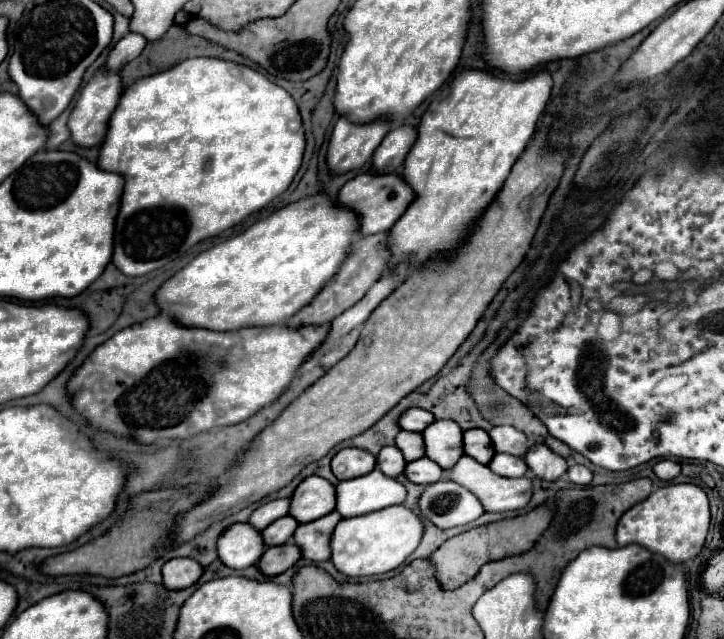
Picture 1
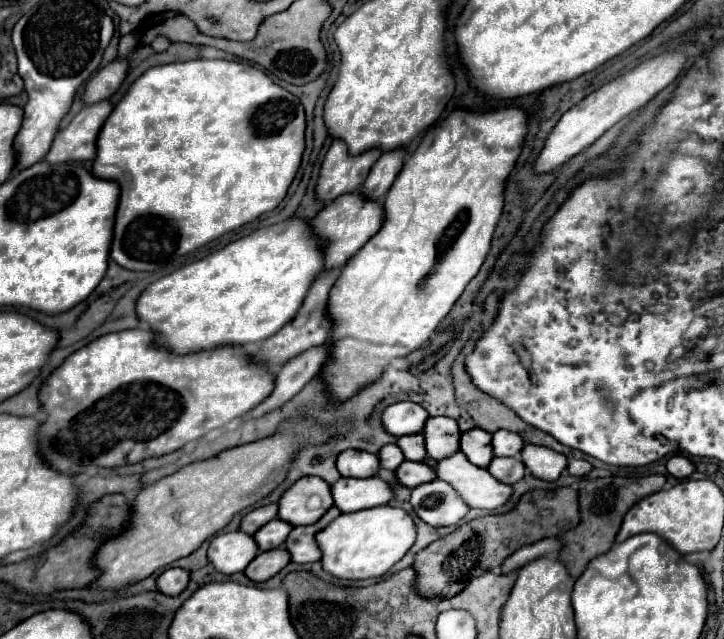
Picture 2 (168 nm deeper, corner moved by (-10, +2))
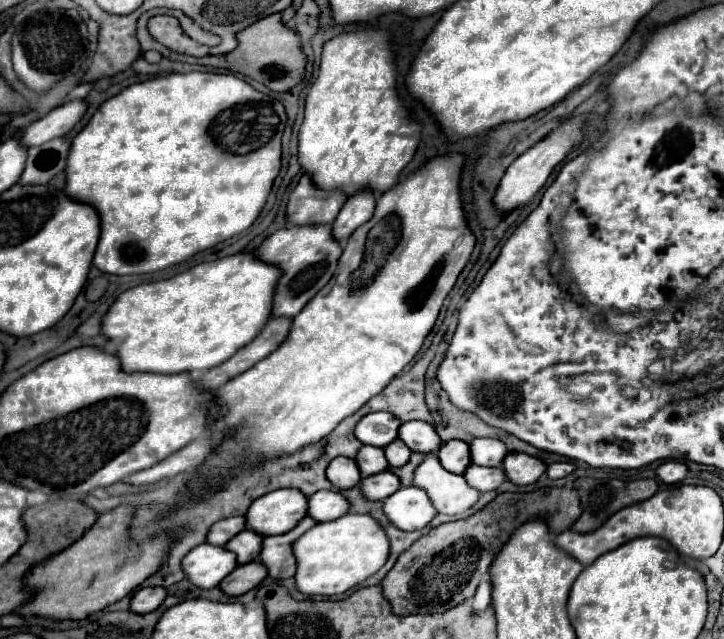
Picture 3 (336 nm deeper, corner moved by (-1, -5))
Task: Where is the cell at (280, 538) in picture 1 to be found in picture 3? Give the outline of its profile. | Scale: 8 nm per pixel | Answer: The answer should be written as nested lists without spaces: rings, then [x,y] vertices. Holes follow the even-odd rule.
[[[246,529],[246,531],[240,531],[240,535],[236,535],[234,539],[230,539],[230,543],[226,543],[226,549],[236,553],[238,563],[244,565],[258,559],[262,551],[262,541],[264,541],[262,535],[258,535],[252,529]]]

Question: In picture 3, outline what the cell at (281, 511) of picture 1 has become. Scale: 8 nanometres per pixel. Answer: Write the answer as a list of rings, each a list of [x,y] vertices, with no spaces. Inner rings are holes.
[[[246,517],[222,519],[222,521],[214,523],[214,527],[210,529],[208,543],[212,543],[212,545],[226,545],[234,535],[238,535],[244,529],[246,529]]]

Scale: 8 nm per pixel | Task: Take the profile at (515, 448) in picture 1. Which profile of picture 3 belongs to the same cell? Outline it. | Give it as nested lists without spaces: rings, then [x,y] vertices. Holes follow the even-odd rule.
[[[474,439],[470,443],[472,463],[486,465],[486,467],[502,467],[502,459],[506,457],[508,449],[500,439]]]

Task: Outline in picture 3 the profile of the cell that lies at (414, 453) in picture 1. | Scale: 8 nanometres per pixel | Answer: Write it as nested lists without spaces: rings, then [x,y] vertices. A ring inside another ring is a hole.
[[[396,439],[394,443],[390,443],[384,449],[384,453],[386,453],[386,459],[388,459],[390,467],[402,467],[404,463],[408,463],[408,459],[412,455],[412,451],[406,447],[406,443],[402,439]]]

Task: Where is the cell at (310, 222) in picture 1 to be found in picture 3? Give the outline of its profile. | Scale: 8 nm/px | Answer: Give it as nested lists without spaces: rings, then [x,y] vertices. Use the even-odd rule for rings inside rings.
[[[236,253],[216,261],[200,263],[184,273],[166,281],[144,283],[124,291],[102,319],[102,331],[110,339],[118,341],[118,357],[126,371],[150,371],[150,373],[184,373],[206,371],[224,363],[250,343],[270,319],[272,299],[282,277],[282,269],[274,263],[266,263],[254,257],[254,253]]]

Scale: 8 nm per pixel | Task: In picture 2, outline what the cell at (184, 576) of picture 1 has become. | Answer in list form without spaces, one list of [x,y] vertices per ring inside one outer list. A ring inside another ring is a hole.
[[[169,568],[157,578],[157,588],[165,596],[177,596],[187,588],[187,582],[189,582],[189,572],[185,572],[183,568]]]

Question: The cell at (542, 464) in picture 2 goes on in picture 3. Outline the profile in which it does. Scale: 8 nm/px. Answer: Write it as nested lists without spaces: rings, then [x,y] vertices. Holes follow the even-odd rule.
[[[508,453],[502,467],[514,485],[532,485],[546,473],[546,463],[526,453]]]

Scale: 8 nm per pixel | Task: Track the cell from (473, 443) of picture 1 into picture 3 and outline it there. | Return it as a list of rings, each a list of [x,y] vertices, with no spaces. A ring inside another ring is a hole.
[[[448,441],[448,443],[442,445],[442,449],[438,449],[436,455],[438,455],[444,469],[448,469],[452,473],[460,473],[460,475],[472,463],[470,447],[464,441]]]

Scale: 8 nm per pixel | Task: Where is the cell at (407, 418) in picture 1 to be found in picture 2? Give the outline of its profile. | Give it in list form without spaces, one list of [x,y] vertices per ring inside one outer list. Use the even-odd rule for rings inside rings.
[[[399,402],[389,408],[385,408],[381,420],[383,428],[391,432],[391,436],[403,436],[403,434],[417,434],[423,428],[423,422],[429,418],[429,414],[415,402]]]

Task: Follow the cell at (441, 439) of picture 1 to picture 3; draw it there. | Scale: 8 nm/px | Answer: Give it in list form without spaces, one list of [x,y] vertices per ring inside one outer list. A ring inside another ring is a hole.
[[[426,421],[404,423],[398,437],[416,453],[436,453],[442,447],[442,439],[436,435],[436,429]]]

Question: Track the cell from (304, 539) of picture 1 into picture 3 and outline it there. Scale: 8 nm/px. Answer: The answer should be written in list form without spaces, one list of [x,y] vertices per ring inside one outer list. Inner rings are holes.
[[[306,517],[306,519],[302,519],[302,523],[298,523],[298,527],[294,527],[294,531],[288,531],[284,535],[264,537],[260,561],[266,565],[270,577],[274,577],[274,579],[294,577],[294,573],[296,573],[296,557],[294,557],[292,545],[294,545],[294,541],[298,537],[302,537],[314,525],[316,525],[316,521]]]

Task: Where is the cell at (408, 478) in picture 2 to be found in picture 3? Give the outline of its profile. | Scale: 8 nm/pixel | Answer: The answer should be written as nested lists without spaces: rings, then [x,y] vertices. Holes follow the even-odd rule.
[[[382,471],[374,477],[366,477],[362,481],[362,493],[364,497],[378,501],[378,499],[386,499],[392,493],[396,493],[400,489],[400,477],[394,475],[392,471]]]

